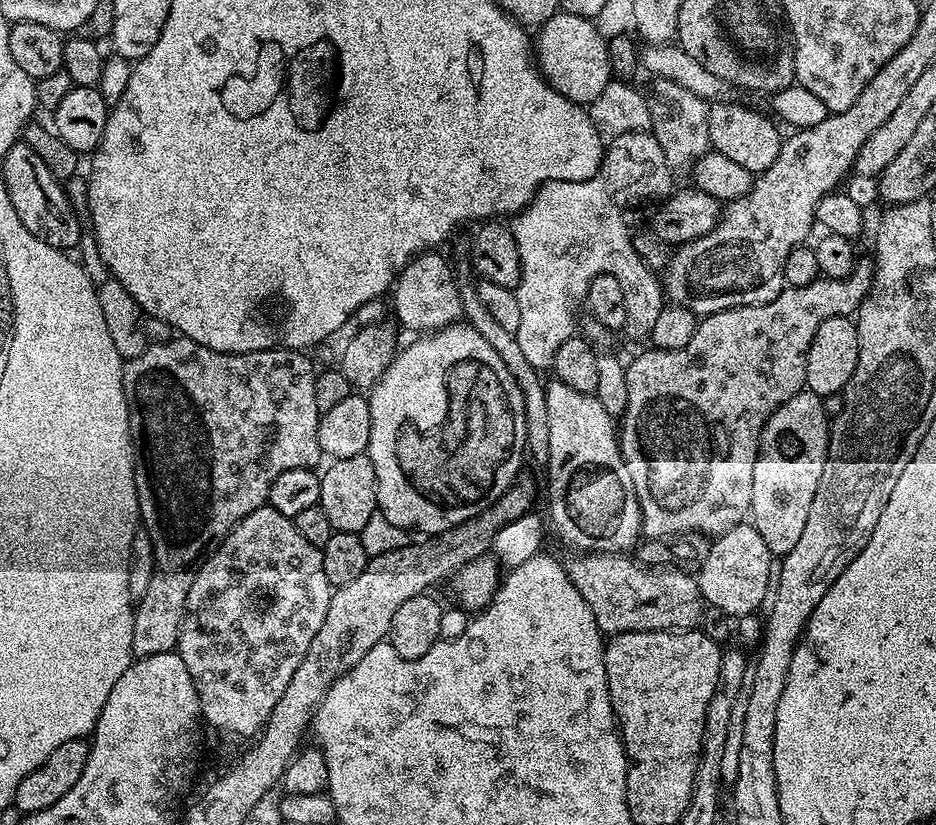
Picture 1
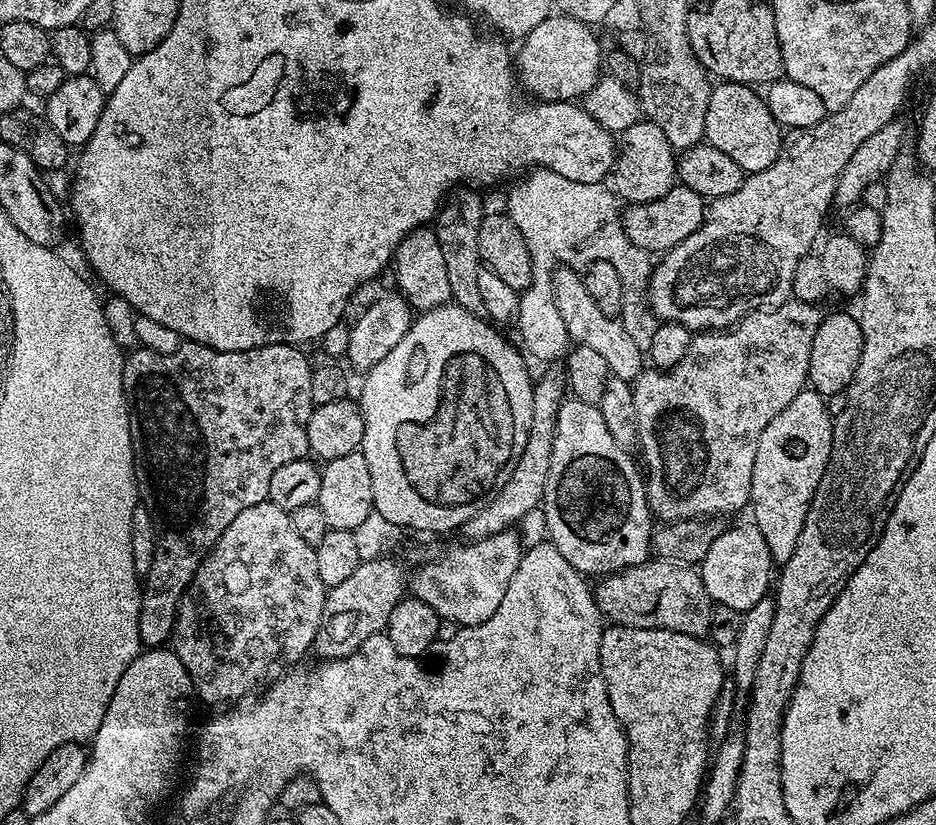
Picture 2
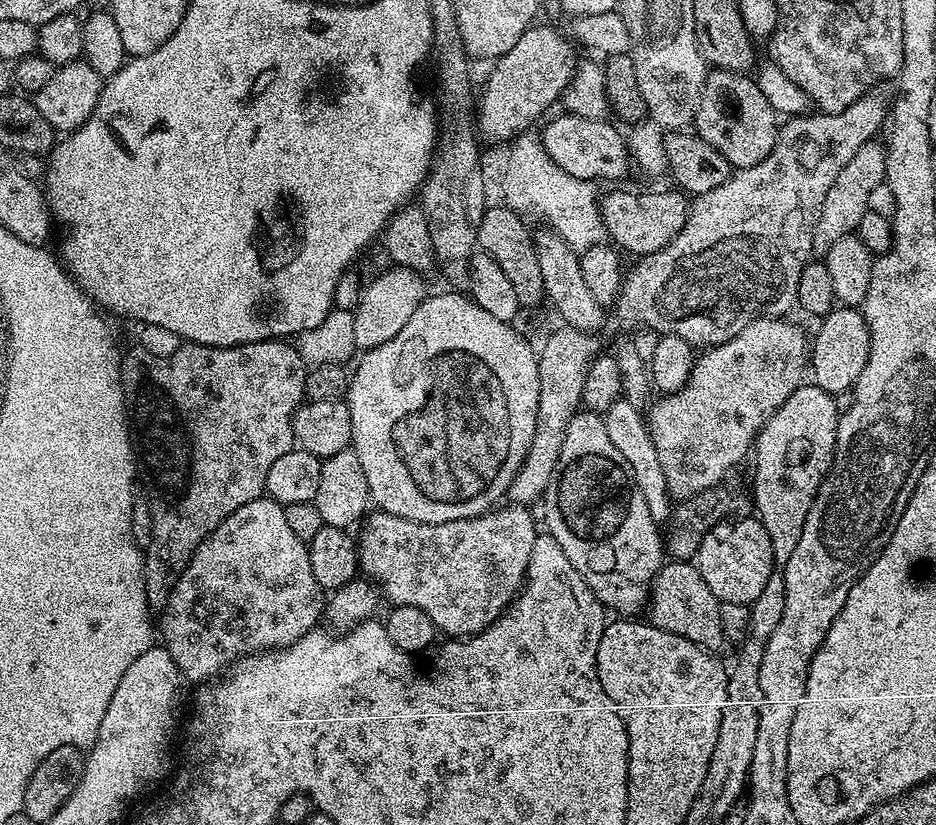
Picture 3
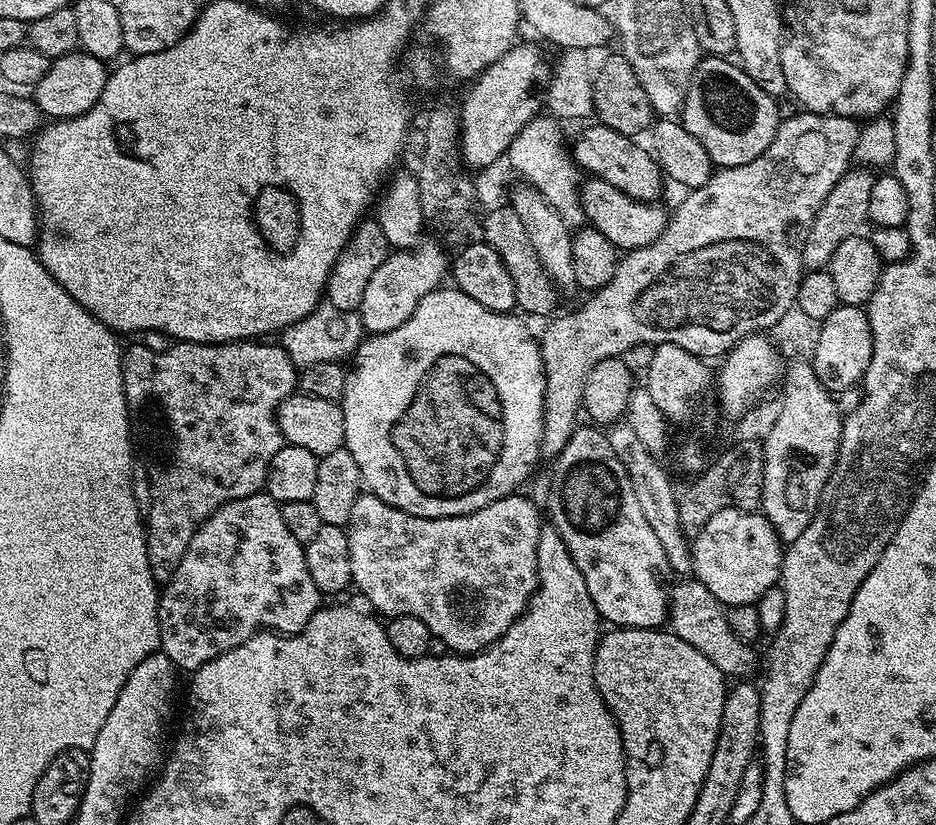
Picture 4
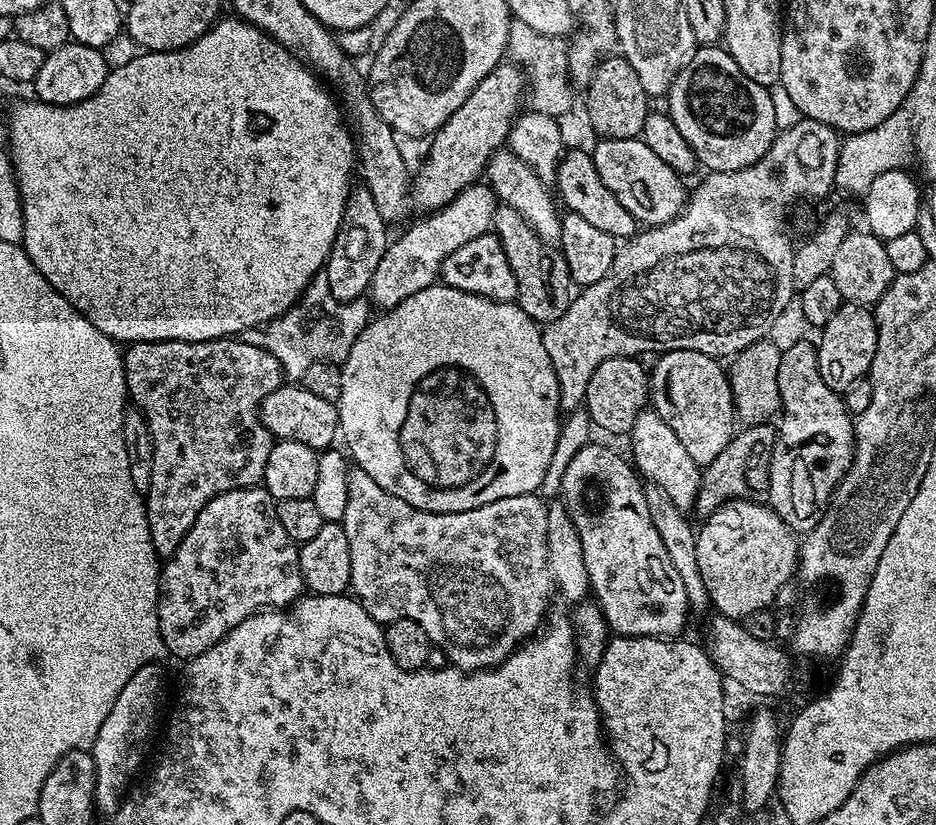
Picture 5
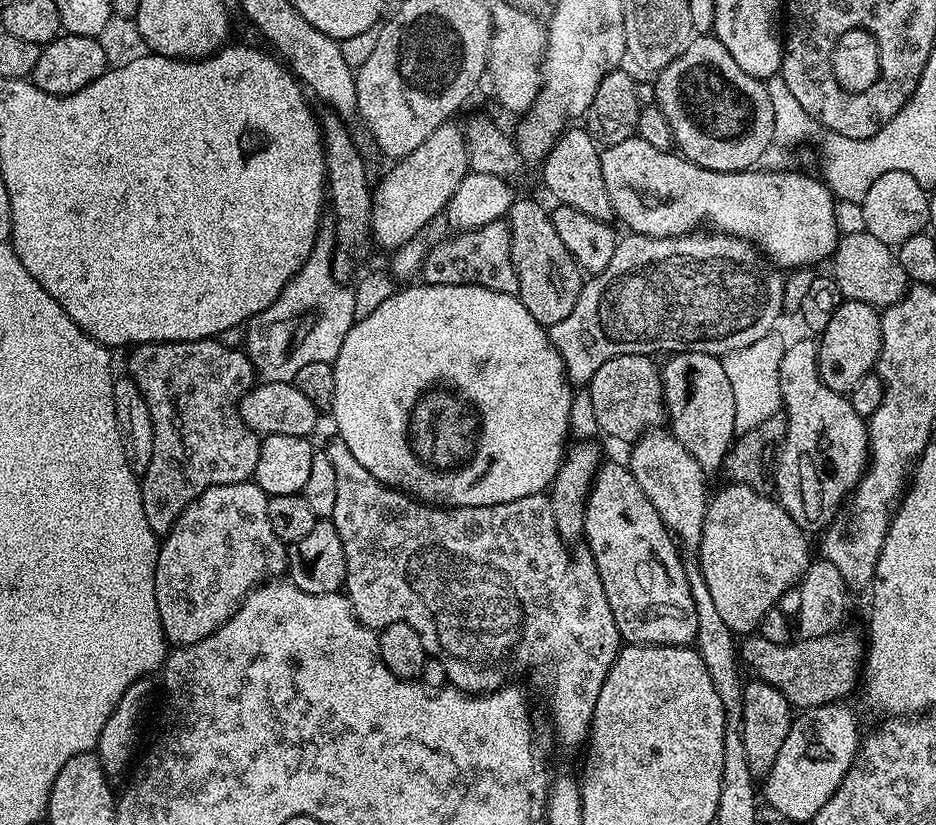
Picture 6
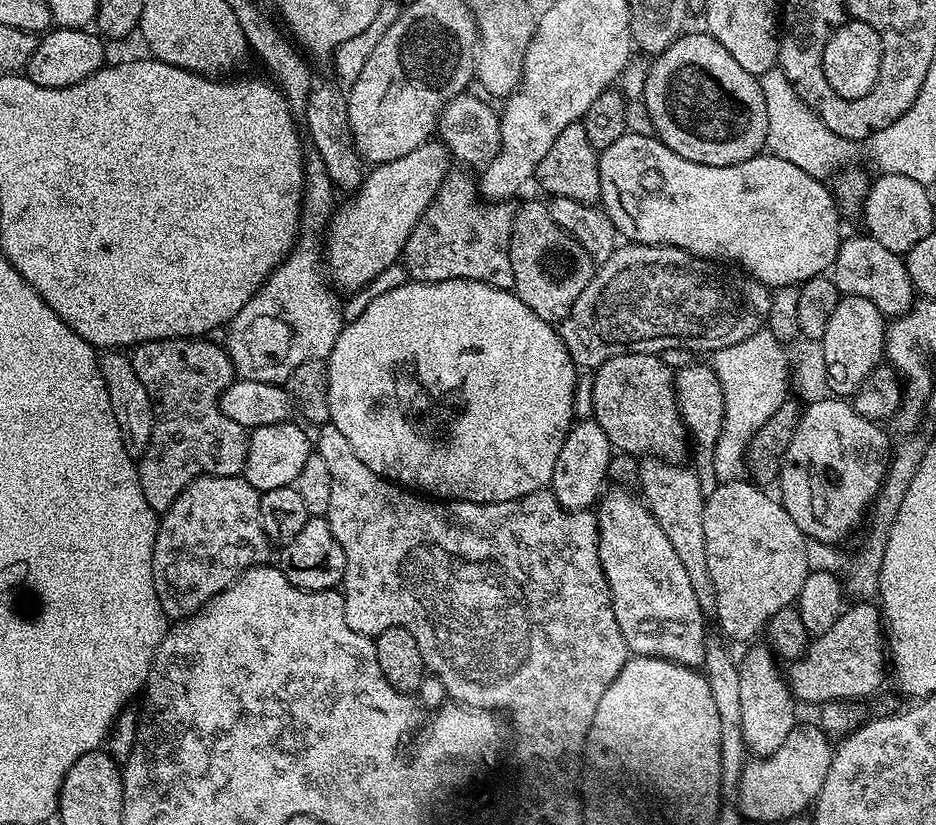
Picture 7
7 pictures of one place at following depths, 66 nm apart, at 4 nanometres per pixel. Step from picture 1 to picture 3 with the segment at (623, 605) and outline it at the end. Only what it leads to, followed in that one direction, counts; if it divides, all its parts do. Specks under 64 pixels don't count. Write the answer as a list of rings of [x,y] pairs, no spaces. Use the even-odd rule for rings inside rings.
[[[673,559],[661,564],[660,571],[652,577],[646,601],[646,620],[651,627],[666,630],[669,636],[680,636],[687,643],[716,654],[726,644],[720,629],[721,603],[714,590],[706,586],[706,578],[702,578],[695,563]]]

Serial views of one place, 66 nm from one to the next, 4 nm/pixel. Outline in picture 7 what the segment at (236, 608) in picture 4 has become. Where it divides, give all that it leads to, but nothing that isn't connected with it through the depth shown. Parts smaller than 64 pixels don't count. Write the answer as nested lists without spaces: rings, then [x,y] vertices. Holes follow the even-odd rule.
[[[201,474],[173,500],[163,513],[156,529],[156,541],[152,547],[152,577],[158,602],[165,617],[191,618],[208,601],[230,587],[247,568],[265,563],[270,541],[264,533],[260,513],[261,493],[251,488],[240,476],[209,476]]]

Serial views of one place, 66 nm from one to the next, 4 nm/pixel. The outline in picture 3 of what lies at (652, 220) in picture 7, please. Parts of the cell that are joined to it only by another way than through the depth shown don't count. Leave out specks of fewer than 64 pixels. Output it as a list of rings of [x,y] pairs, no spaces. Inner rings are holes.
[[[559,114],[542,131],[544,148],[566,170],[566,174],[574,174],[574,178],[582,178],[593,182],[600,180],[620,180],[630,169],[628,141],[625,133],[615,128],[612,122],[590,122],[586,118],[578,118],[571,114]]]

